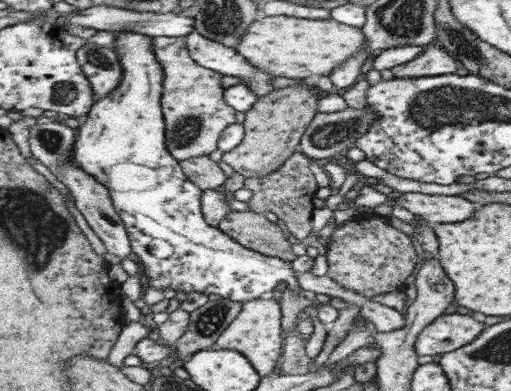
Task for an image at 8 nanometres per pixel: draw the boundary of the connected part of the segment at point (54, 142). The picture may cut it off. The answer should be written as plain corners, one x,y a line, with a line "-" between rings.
61,122
35,123
31,129
30,141
33,156
66,185
74,197
77,210
84,216
97,237
103,241
107,251
120,259
127,259
134,251
125,223
114,207
111,191
93,175
79,169
73,157
77,132
76,128
68,127

